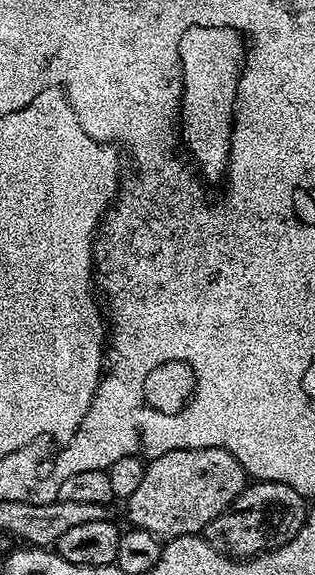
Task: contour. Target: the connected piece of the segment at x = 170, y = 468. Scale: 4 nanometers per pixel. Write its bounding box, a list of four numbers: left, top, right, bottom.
[127,448,247,540]

